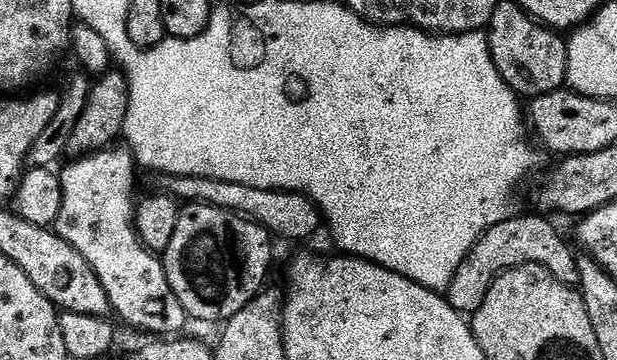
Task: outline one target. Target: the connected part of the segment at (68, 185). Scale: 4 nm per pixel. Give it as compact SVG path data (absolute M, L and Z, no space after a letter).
M118 148L100 149L61 170L62 206L56 233L70 241L95 269L107 292L111 310L118 312L132 328L147 329L150 335L158 335L166 325L162 301L173 302L174 292L162 269L162 257L150 252L138 235L134 218L136 158L129 148Z

